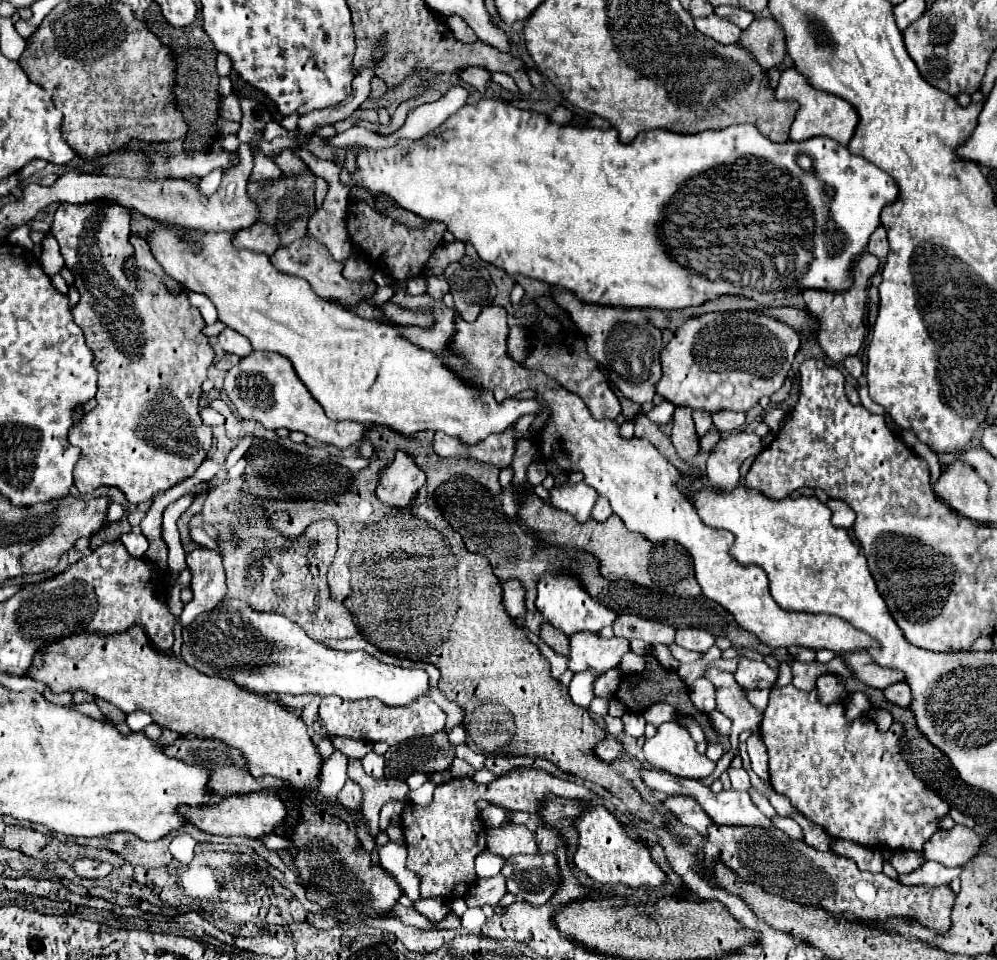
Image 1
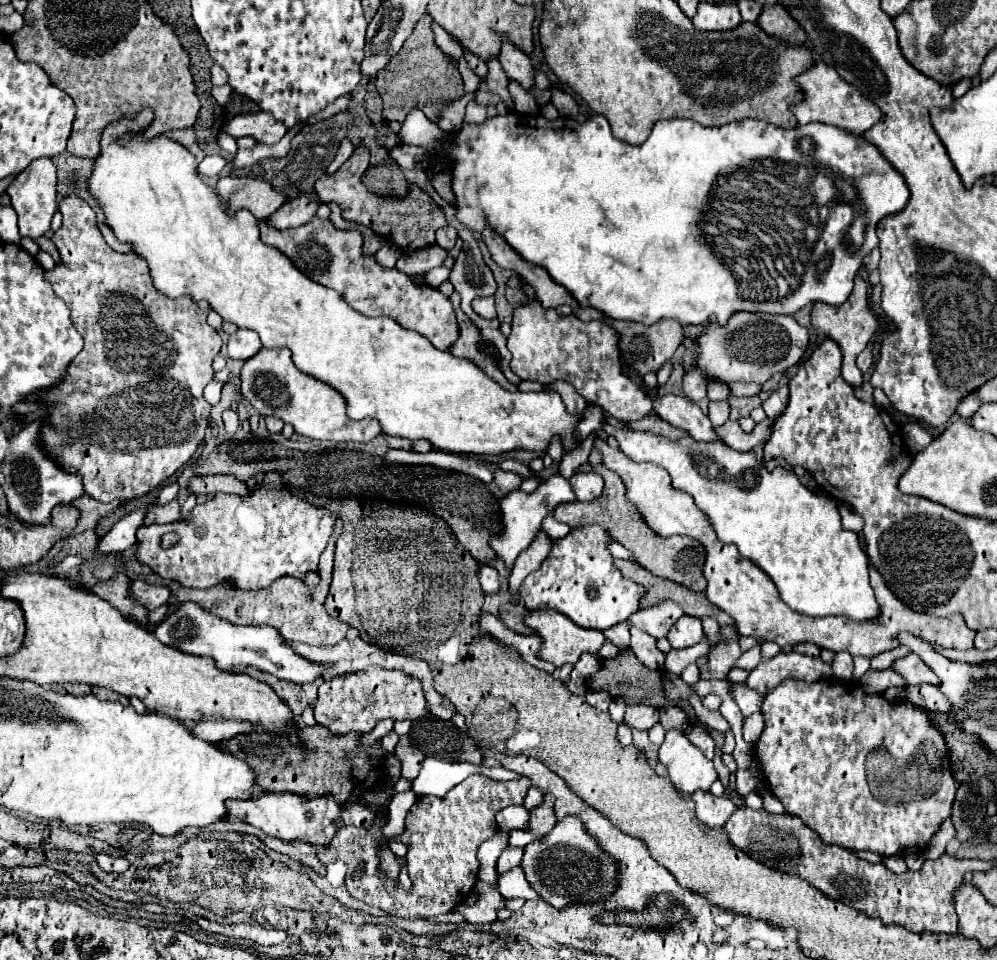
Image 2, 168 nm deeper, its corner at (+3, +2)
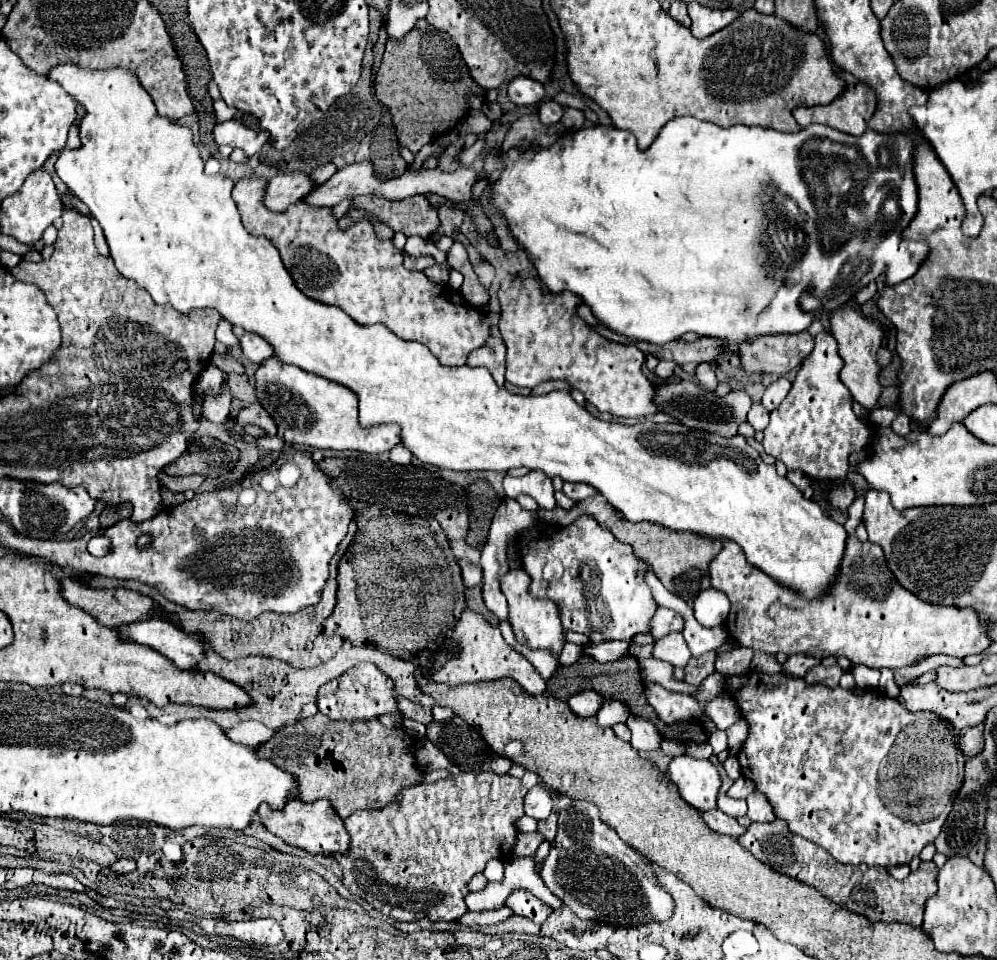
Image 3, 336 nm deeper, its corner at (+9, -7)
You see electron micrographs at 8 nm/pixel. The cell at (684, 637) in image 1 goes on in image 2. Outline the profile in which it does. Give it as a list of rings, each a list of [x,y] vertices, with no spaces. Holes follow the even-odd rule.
[[[682,615],[682,619],[676,621],[668,633],[668,641],[674,649],[698,645],[702,641],[702,637],[704,637],[702,621],[692,615]]]

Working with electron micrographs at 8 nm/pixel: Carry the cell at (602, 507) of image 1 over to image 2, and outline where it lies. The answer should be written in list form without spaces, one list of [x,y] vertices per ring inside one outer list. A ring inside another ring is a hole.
[[[586,473],[586,475],[572,475],[570,483],[574,487],[574,493],[578,501],[590,503],[602,495],[604,489],[604,479],[596,473]]]

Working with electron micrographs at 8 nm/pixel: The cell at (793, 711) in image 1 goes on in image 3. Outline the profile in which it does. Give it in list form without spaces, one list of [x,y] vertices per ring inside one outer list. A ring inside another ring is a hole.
[[[750,670],[746,686],[736,690],[732,694],[732,698],[736,700],[742,718],[750,724],[750,732],[746,738],[746,750],[742,746],[742,750],[738,752],[738,758],[742,764],[742,774],[748,780],[752,780],[756,784],[756,790],[760,790],[768,798],[774,814],[788,822],[790,832],[800,834],[806,840],[822,846],[842,864],[862,864],[864,862],[868,866],[884,866],[884,868],[908,864],[914,856],[920,854],[920,850],[926,844],[934,842],[946,816],[950,814],[956,792],[962,786],[962,774],[964,774],[964,762],[966,762],[964,754],[958,748],[958,736],[954,732],[954,726],[946,718],[942,718],[934,712],[908,712],[898,700],[888,698],[884,692],[878,692],[878,690],[854,692],[854,690],[844,690],[840,686],[836,686],[836,688],[826,688],[822,684],[810,686],[810,684],[806,684],[804,678],[792,678],[782,672],[770,676],[770,674]]]

